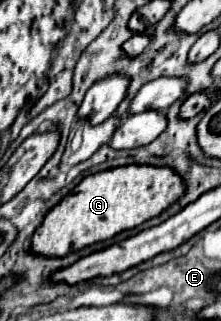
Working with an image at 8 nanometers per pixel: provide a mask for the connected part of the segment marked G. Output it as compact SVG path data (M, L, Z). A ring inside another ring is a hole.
M119 166L83 178L75 190L51 208L41 226L33 232L31 250L47 258L63 258L101 240L109 240L123 230L131 230L171 206L185 192L185 182L171 168Z

